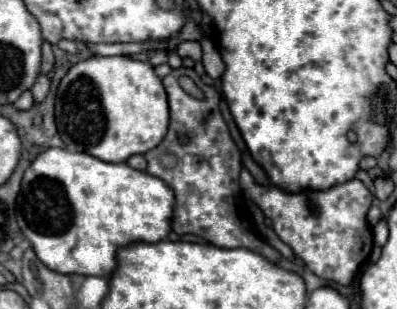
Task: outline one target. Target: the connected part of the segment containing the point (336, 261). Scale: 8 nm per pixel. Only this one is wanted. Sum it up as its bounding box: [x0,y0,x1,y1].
[239,168,373,284]

